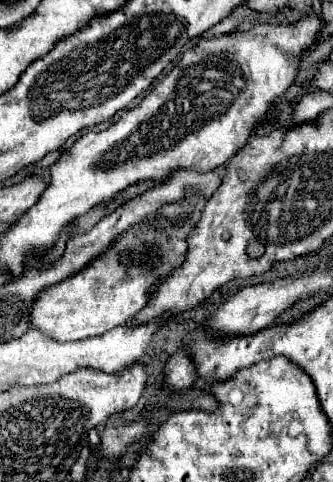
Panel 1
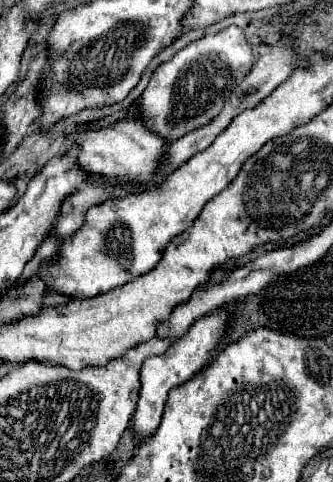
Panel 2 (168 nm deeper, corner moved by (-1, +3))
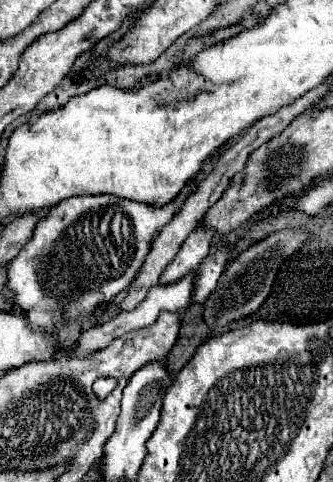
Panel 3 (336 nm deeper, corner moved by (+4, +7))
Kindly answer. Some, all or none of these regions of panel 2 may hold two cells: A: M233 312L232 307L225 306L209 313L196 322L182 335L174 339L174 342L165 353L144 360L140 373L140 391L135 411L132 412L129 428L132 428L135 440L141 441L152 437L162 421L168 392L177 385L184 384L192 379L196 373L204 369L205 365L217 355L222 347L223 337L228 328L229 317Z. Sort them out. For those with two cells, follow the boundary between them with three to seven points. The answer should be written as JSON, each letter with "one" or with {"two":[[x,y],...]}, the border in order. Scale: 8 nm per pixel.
{"A":"one"}

